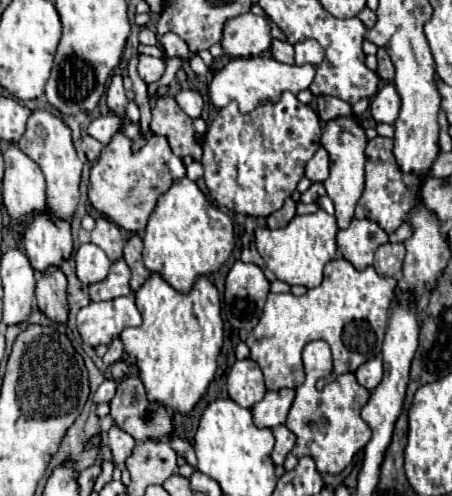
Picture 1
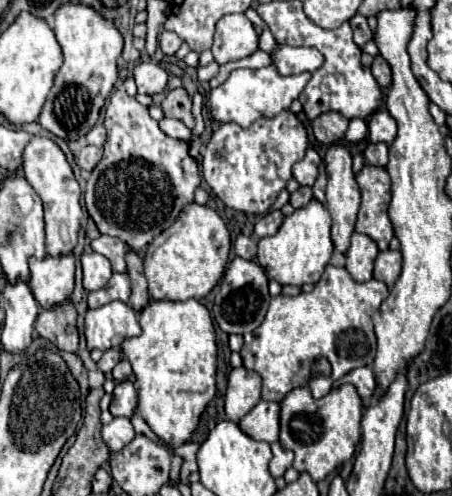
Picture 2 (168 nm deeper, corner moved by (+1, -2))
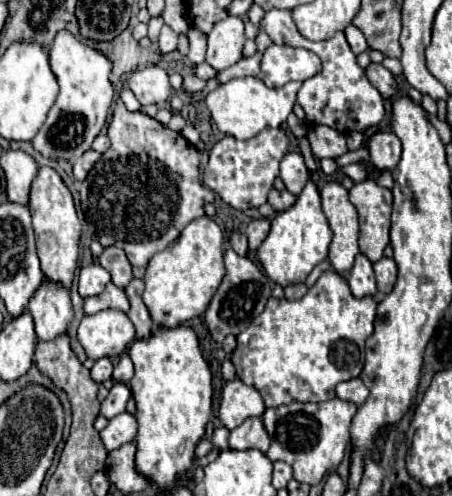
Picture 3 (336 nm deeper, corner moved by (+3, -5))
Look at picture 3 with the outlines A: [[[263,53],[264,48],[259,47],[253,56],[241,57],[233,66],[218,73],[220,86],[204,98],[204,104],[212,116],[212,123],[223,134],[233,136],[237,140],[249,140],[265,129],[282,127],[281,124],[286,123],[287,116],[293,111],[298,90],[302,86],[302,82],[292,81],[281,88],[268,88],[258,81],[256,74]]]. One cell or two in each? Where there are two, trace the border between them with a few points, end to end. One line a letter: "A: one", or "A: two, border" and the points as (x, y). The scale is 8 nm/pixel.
A: two, border (255, 77), (234, 77), (220, 84)

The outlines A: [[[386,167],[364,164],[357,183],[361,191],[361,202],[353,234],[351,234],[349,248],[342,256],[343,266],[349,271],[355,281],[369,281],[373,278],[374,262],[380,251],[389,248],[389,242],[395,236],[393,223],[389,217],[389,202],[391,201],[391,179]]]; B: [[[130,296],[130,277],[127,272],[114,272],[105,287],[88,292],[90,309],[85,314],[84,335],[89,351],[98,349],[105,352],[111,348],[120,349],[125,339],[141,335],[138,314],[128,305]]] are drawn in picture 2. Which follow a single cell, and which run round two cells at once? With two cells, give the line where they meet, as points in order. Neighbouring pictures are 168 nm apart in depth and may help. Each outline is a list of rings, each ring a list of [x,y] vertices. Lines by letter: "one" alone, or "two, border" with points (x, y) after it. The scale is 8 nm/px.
A: two, border (354, 231), (367, 234), (380, 250)
B: two, border (127, 303), (122, 300), (111, 300), (101, 306), (90, 309)

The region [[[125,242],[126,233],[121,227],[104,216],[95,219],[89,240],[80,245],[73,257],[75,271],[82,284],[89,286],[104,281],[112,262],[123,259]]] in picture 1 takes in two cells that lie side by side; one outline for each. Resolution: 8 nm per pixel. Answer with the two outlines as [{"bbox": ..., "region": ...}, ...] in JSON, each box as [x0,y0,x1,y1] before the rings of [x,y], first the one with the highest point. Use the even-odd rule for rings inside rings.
[{"bbox":[89,216,126,262],"region":[[[100,216],[99,219],[95,219],[95,226],[89,233],[89,240],[94,245],[98,245],[110,258],[110,261],[115,262],[123,259],[126,233],[108,218]]]},{"bbox":[73,240,112,286],"region":[[[86,240],[80,245],[73,258],[76,262],[75,271],[78,279],[85,286],[104,281],[112,266],[112,261],[106,256],[106,253],[90,240]]]}]

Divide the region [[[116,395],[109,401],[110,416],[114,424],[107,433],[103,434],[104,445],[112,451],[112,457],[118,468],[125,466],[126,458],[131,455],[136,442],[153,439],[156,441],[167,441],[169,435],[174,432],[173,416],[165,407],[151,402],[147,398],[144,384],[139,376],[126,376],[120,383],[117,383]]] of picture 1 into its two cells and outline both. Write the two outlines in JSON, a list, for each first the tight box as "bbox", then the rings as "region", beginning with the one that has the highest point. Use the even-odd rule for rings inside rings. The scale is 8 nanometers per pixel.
[{"bbox":[109,376,174,442],"region":[[[126,376],[117,383],[116,395],[109,401],[110,416],[114,424],[129,433],[136,442],[153,439],[156,441],[167,441],[169,435],[174,432],[173,416],[165,407],[151,402],[147,398],[144,384],[139,376]]]},{"bbox":[103,424,136,469],"region":[[[116,424],[112,425],[109,431],[103,434],[103,438],[106,438],[106,440],[103,440],[104,445],[112,451],[113,461],[118,468],[122,469],[125,466],[126,458],[131,455],[136,446],[136,441],[129,433],[117,427]]]}]

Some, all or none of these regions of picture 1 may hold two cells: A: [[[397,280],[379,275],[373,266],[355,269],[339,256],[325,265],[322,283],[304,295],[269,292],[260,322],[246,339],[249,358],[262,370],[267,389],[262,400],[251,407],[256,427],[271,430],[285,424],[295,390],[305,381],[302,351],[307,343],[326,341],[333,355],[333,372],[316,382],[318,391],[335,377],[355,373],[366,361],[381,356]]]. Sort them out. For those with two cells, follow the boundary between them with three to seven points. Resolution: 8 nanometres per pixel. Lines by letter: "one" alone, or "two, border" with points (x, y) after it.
A: two, border (295, 389), (284, 387), (278, 390), (267, 390)

